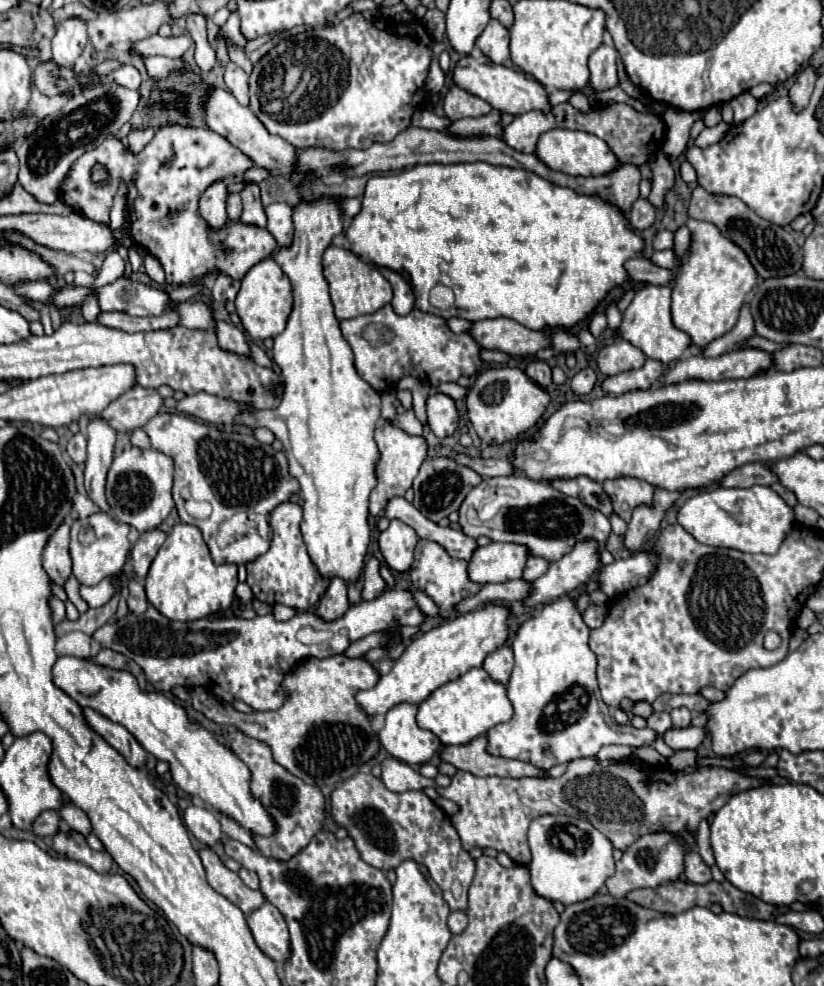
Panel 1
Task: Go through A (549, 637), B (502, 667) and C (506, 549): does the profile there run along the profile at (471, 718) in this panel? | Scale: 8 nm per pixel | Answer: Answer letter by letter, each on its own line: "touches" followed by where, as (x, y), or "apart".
A: touches (512, 711)
B: touches (492, 678)
C: apart

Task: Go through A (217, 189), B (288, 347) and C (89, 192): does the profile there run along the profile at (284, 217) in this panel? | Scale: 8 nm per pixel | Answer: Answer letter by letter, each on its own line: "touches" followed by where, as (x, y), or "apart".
A: apart
B: touches (292, 232)
C: touches (273, 237)

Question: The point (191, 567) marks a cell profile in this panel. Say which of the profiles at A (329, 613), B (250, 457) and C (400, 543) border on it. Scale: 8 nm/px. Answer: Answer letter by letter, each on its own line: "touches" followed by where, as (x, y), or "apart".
A: apart
B: touches (207, 545)
C: apart

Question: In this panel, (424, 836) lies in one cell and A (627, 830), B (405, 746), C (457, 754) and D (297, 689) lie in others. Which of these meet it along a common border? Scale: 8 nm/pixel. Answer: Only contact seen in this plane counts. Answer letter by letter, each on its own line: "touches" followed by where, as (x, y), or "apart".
A: touches (397, 792)
B: apart
C: apart
D: touches (347, 779)

